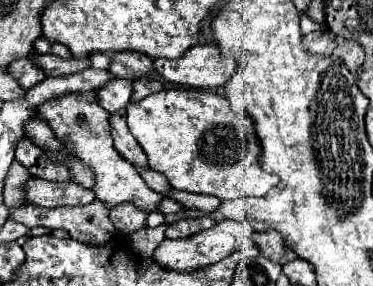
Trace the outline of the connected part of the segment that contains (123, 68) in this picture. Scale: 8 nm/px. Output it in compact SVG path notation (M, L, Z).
M114 51L110 59L110 73L116 77L136 79L152 71L152 59L138 51Z

